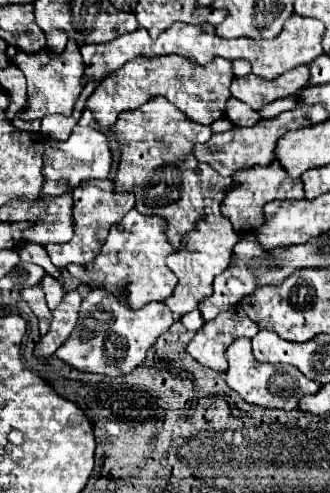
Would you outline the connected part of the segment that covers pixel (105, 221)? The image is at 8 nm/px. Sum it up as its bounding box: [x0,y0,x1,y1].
[45,179,127,269]

